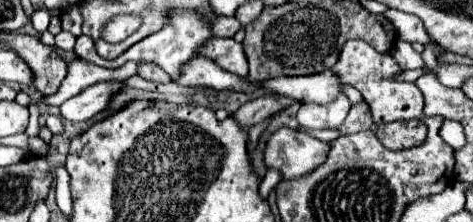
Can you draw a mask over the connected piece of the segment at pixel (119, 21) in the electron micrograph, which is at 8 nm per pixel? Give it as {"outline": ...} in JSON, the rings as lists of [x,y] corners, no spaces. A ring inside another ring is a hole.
{"outline":[[[115,17],[103,31],[103,39],[111,41],[111,43],[117,43],[121,39],[125,39],[127,35],[131,35],[137,27],[141,25],[139,17]]]}

